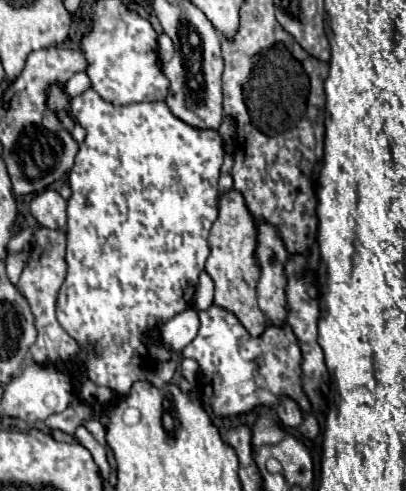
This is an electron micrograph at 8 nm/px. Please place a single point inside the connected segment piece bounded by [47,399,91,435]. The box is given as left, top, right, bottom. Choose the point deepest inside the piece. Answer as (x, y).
(74, 415)

